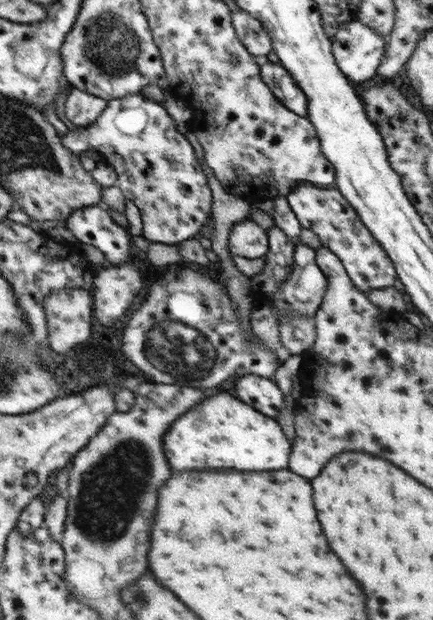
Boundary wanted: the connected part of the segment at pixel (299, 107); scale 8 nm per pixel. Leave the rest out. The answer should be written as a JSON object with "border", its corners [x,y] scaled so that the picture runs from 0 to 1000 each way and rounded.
{"border":[[[600,102],[605,131],[628,145],[642,165],[693,189],[709,189],[711,161],[674,119],[649,103]]]}

